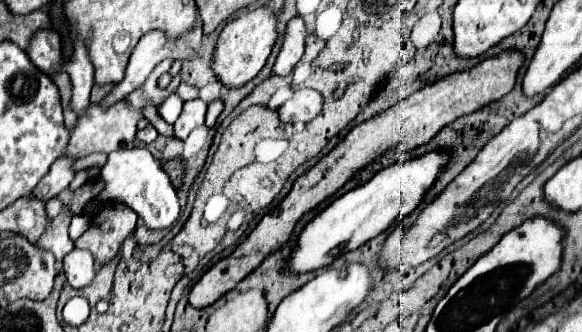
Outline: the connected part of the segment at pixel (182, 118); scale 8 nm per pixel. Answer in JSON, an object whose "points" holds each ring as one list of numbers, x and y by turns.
{"points":[[193,99,193,101,183,103,183,111,173,125,175,137,177,139,187,139,187,135,195,127,201,127,205,123,205,111,207,111,207,103,201,101,201,99]]}

